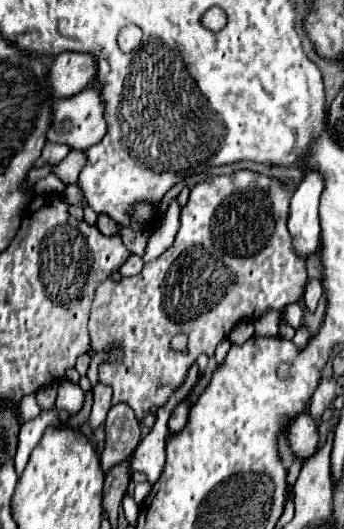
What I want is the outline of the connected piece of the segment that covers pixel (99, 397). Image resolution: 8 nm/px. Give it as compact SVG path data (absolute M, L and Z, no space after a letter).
M97 383L93 387L93 395L95 395L95 403L93 403L89 423L91 423L91 429L97 429L99 425L103 425L109 409L111 409L111 387L103 385L103 383Z

